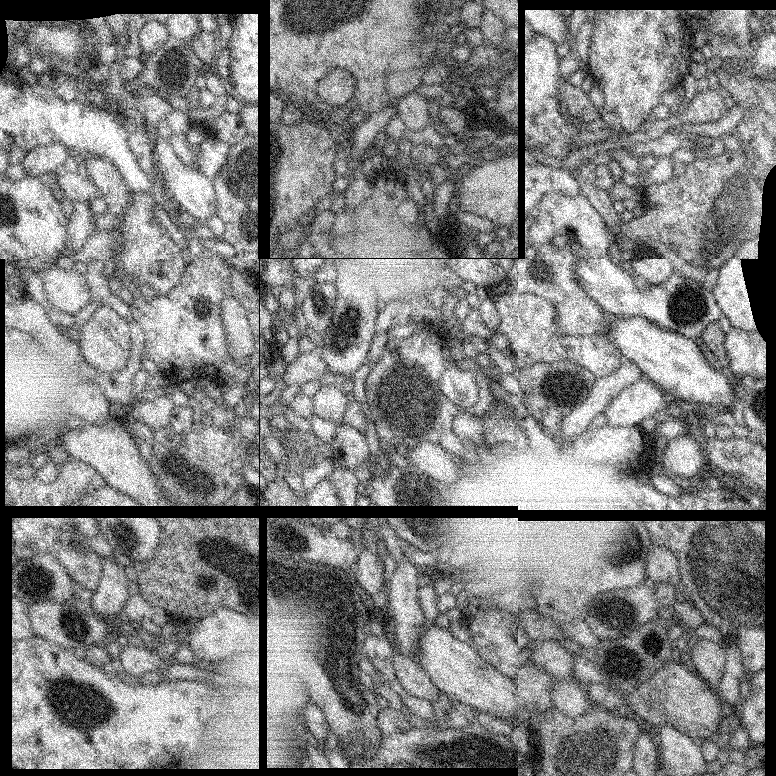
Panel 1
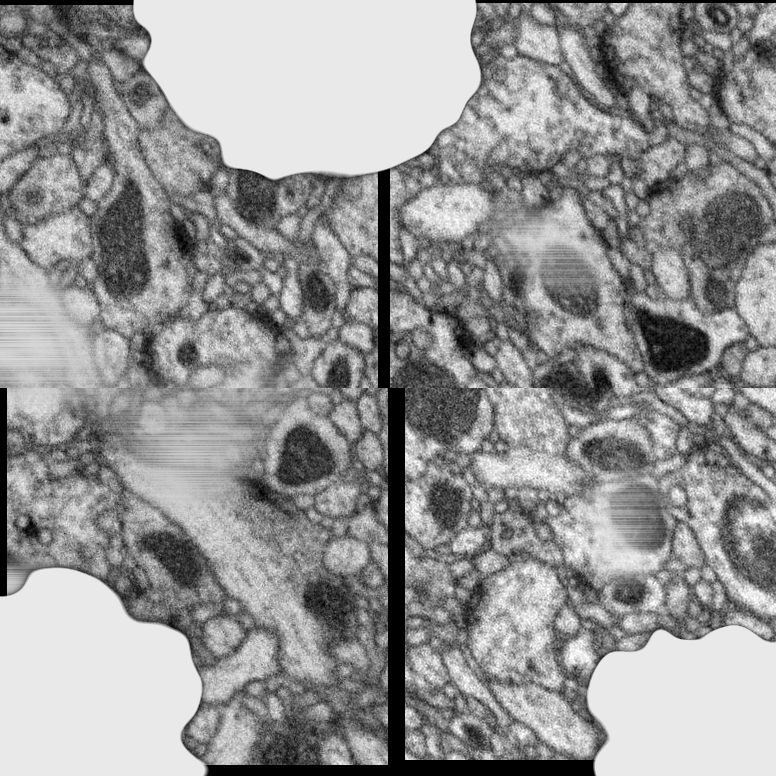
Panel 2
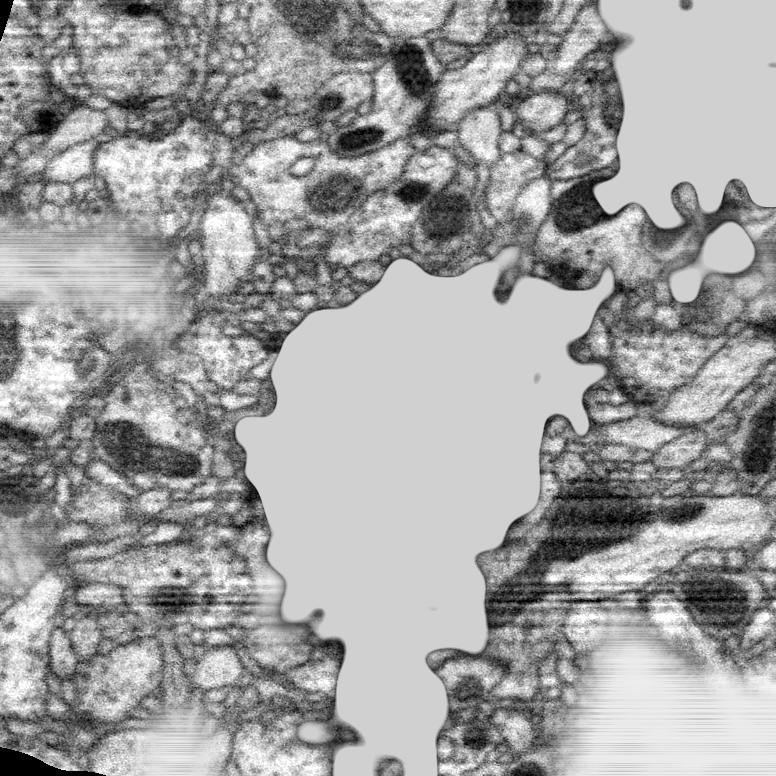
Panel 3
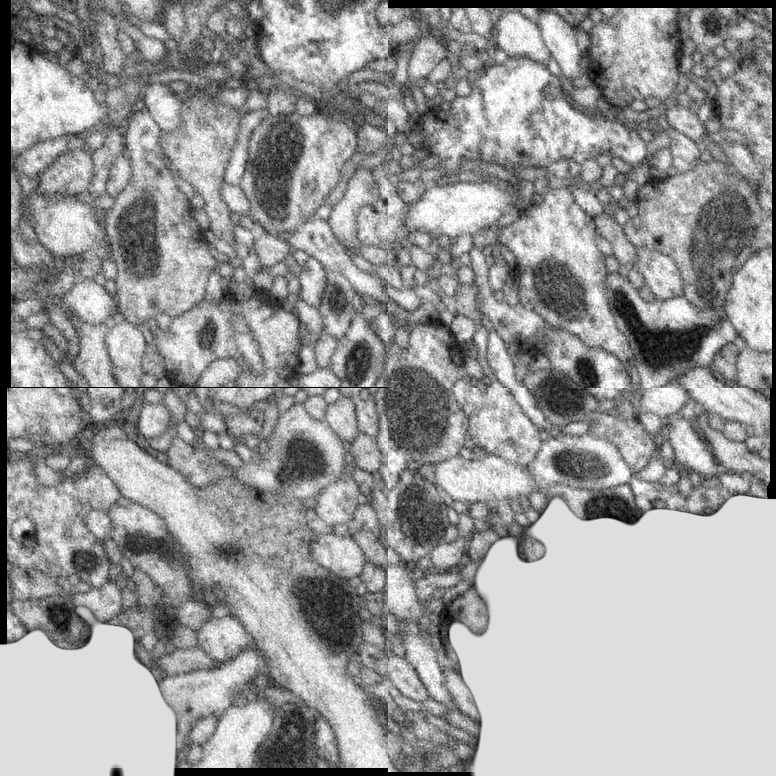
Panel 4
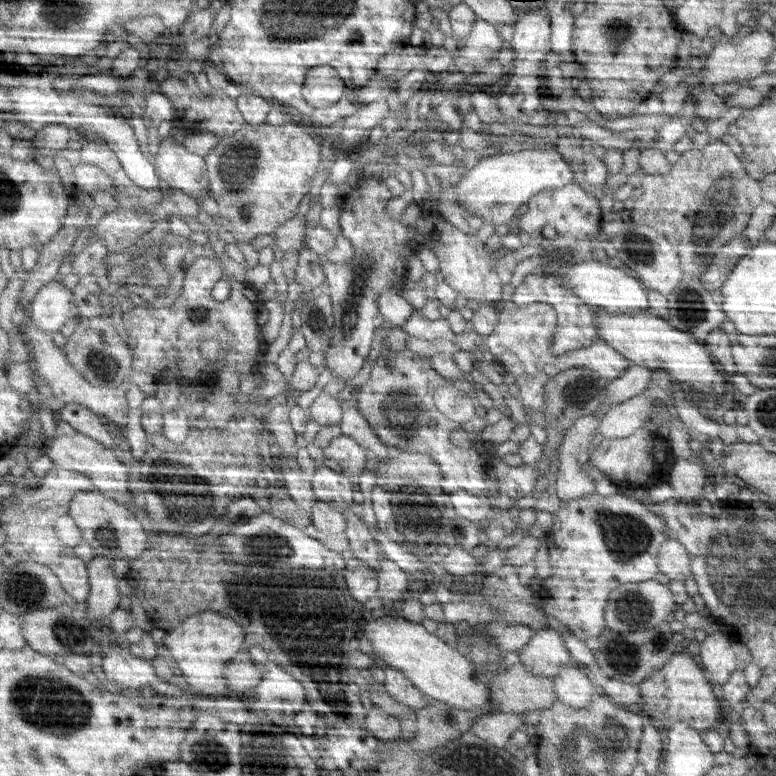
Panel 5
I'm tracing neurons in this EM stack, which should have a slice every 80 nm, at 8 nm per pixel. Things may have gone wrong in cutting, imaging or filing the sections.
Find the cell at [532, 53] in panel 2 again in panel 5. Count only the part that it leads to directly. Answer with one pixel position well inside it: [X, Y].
[489, 5]

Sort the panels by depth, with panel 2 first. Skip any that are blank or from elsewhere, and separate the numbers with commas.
2, 4, 3, 1, 5

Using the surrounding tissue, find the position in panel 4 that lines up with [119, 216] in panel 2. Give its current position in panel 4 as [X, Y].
[139, 211]

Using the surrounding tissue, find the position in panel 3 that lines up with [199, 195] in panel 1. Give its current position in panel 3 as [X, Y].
[137, 510]

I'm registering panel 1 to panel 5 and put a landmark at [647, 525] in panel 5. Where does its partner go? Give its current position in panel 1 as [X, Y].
[636, 529]

